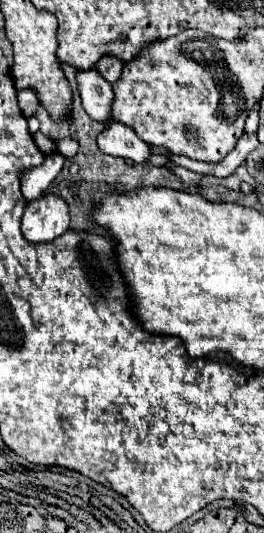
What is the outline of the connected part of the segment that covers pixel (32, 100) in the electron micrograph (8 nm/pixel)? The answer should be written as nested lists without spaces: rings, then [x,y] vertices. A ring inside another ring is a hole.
[[[24,88],[24,90],[18,92],[18,106],[20,106],[22,114],[24,114],[26,118],[30,118],[32,114],[36,114],[36,110],[42,106],[42,102],[40,102],[36,90]]]

